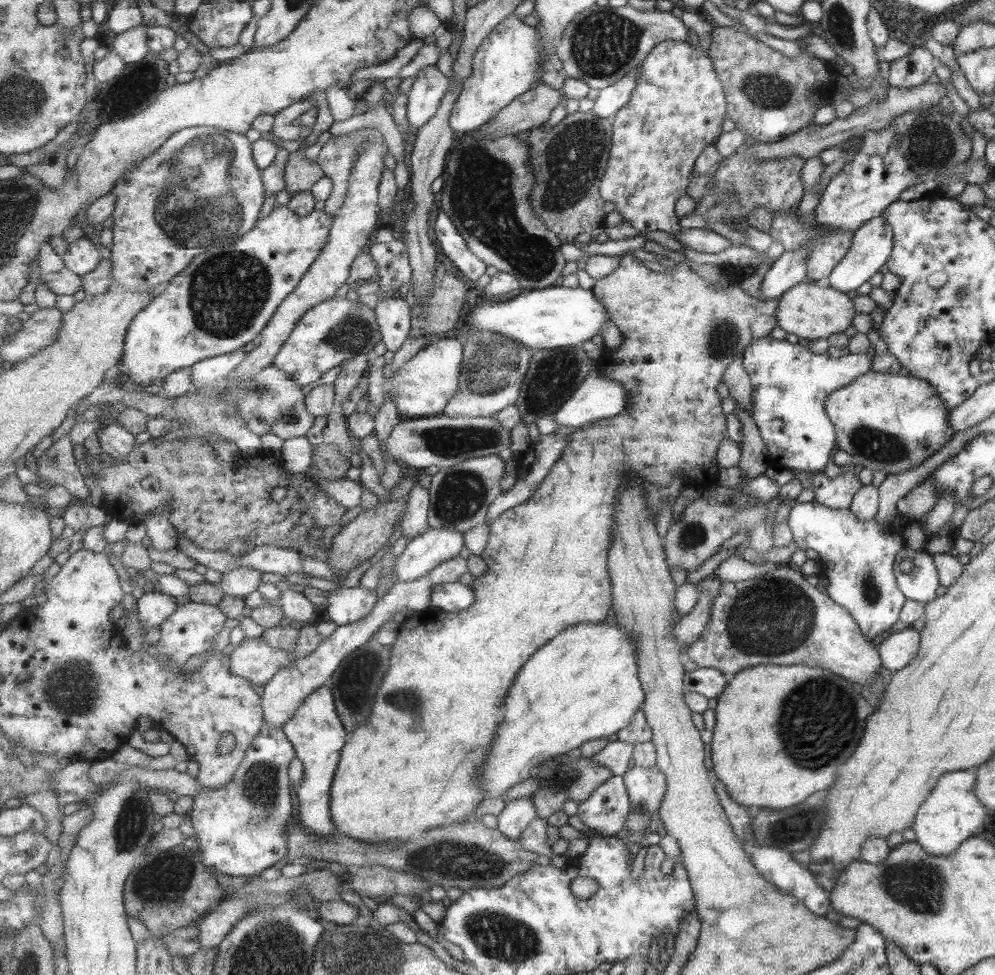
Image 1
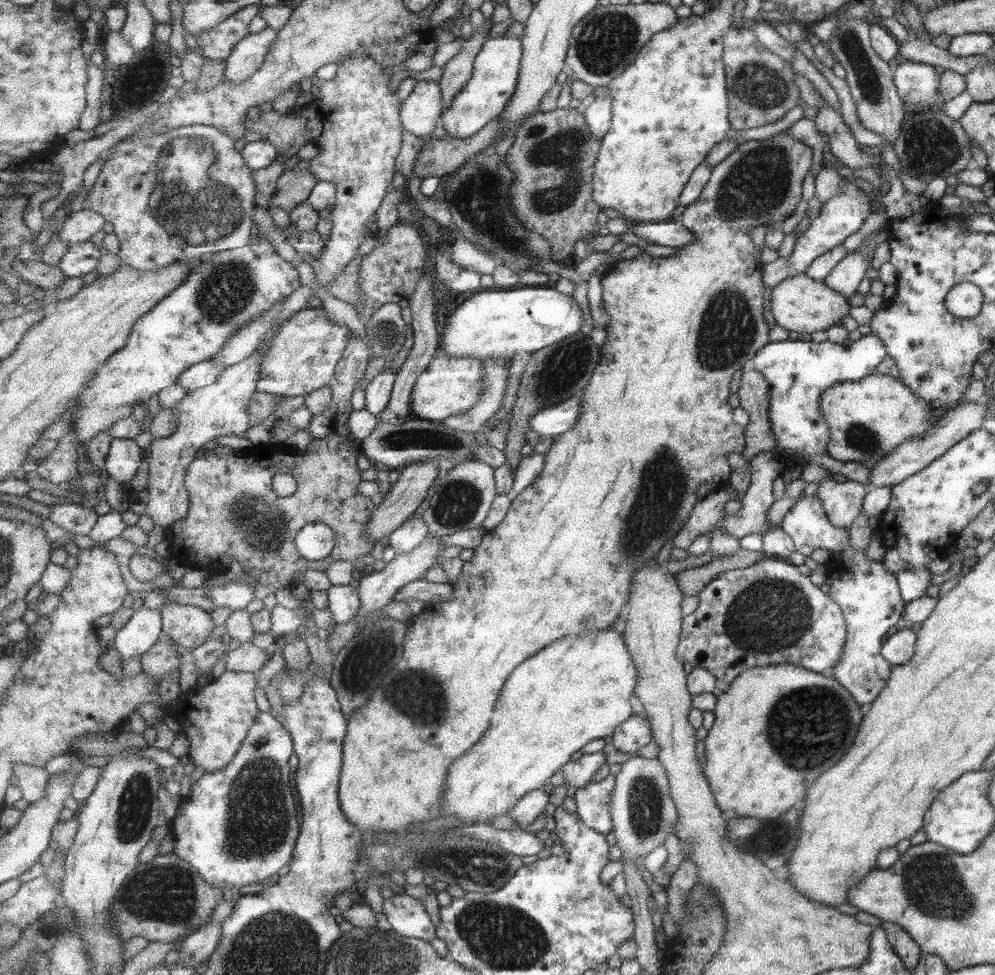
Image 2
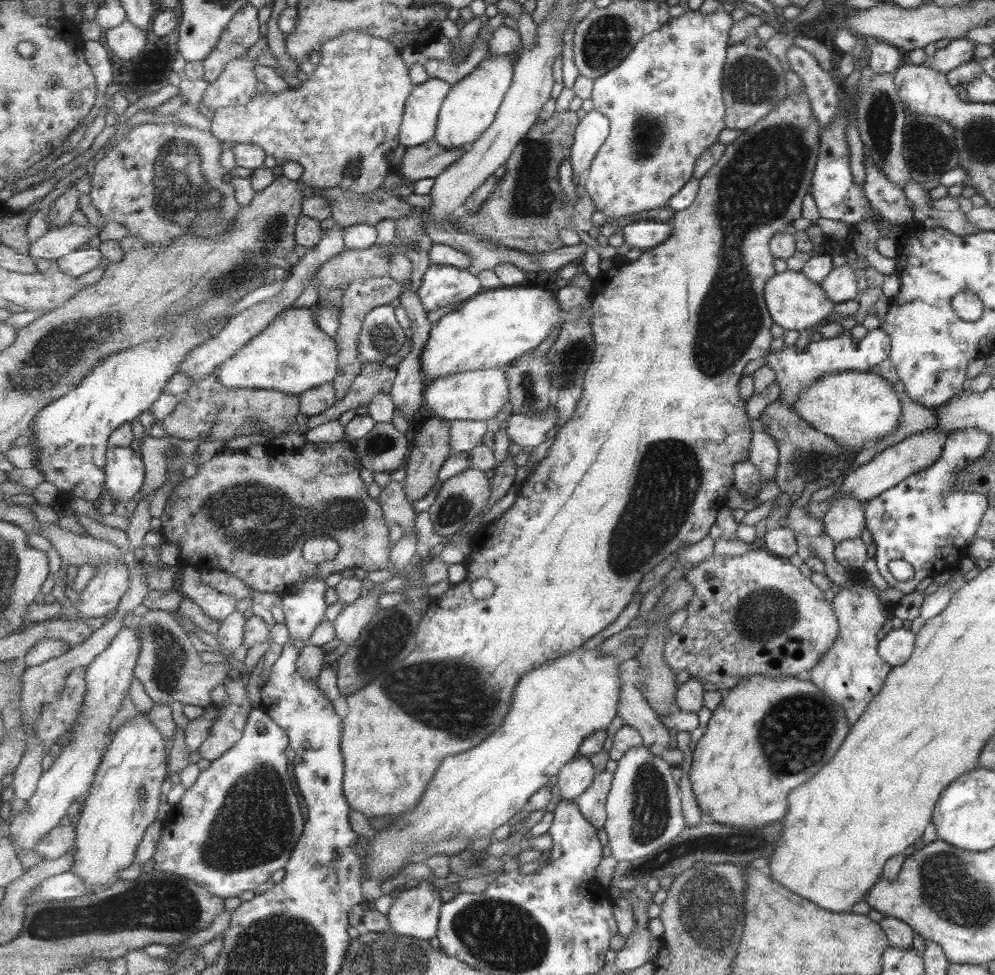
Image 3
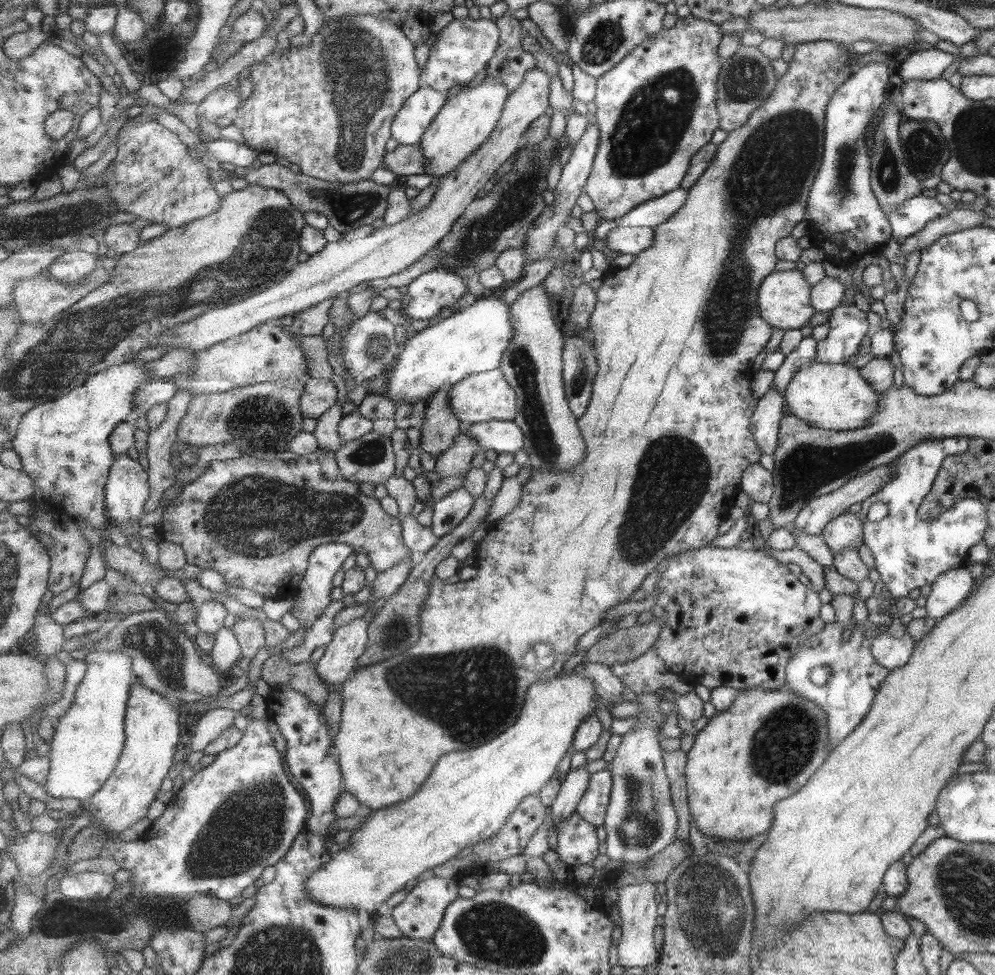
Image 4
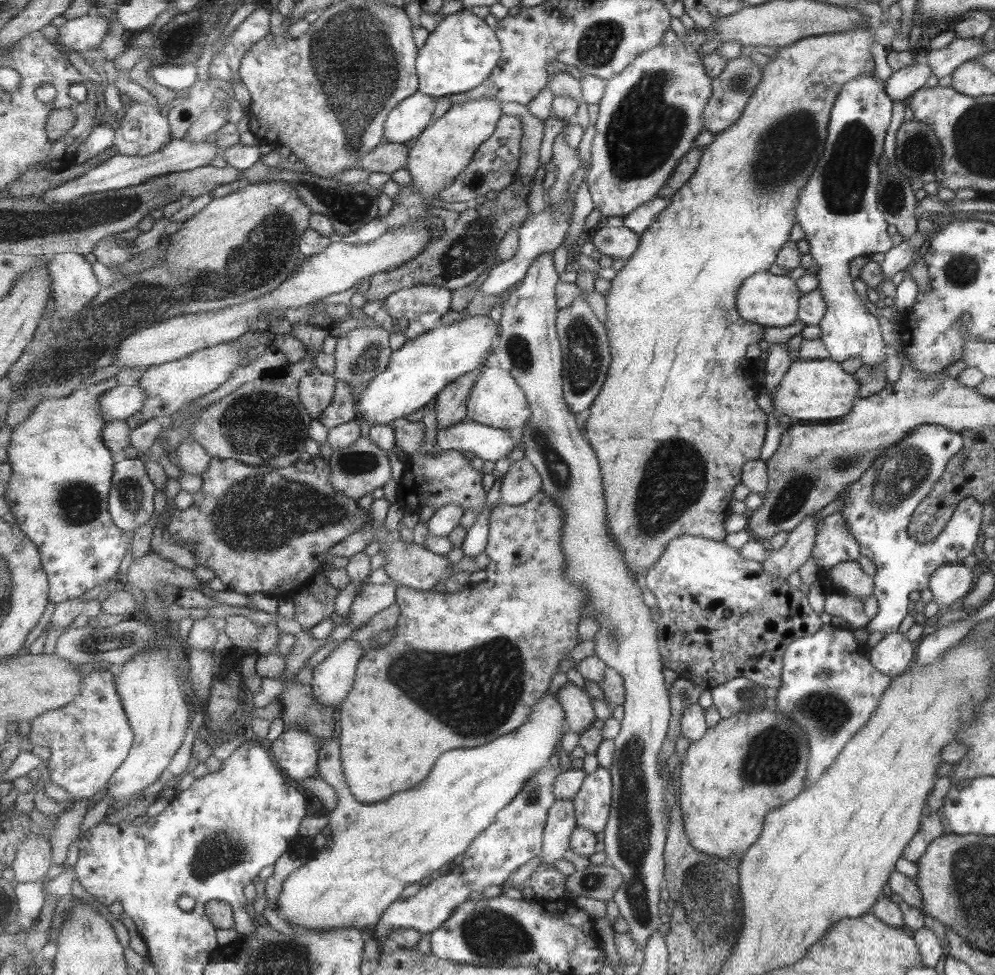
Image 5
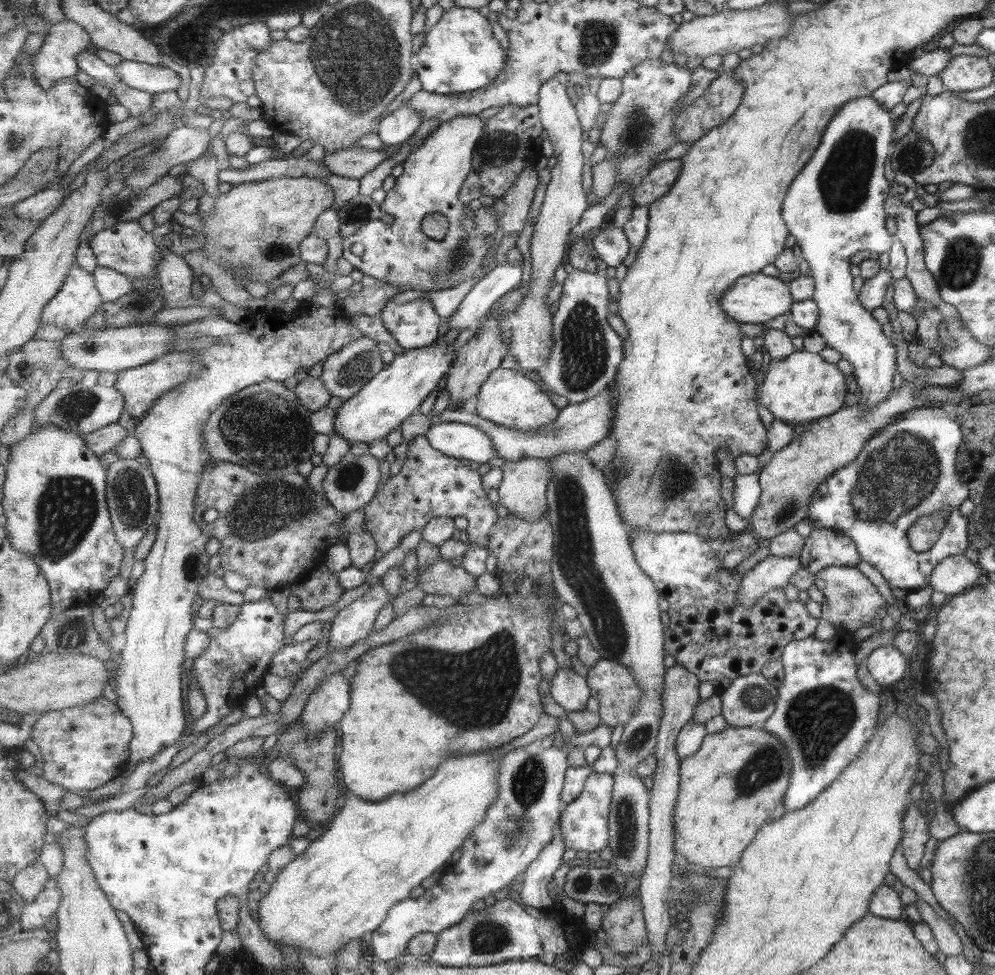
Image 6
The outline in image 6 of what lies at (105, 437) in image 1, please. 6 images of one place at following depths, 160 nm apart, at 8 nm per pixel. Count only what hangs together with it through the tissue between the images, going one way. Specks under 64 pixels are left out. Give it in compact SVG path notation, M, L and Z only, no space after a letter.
M121 459L108 467L108 507L114 521L115 534L125 552L133 551L145 538L147 530L156 526L160 518L160 494L154 472L135 459Z

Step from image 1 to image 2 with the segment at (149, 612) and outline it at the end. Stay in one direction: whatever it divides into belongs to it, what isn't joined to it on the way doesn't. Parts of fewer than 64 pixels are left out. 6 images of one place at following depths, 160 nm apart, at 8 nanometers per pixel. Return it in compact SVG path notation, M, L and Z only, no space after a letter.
M142 606L139 610L133 612L132 617L126 625L118 630L114 648L120 654L121 661L133 660L143 656L147 651L151 650L163 634L163 617L161 609L147 609L149 607Z

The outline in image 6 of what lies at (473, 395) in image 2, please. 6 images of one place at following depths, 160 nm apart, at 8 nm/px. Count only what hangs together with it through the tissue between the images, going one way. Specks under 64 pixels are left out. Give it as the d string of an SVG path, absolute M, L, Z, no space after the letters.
M502 367L497 368L483 384L481 393L473 403L473 409L487 420L520 431L539 431L544 427L553 427L562 412L553 404L553 400L540 390L537 383L517 370Z

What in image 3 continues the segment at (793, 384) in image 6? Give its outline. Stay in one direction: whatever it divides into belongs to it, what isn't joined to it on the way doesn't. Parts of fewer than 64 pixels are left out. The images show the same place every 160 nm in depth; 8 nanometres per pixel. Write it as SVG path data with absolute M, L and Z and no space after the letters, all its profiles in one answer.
M867 371L824 374L811 382L795 400L793 410L808 425L833 437L840 448L861 448L881 439L898 426L899 399L882 376Z

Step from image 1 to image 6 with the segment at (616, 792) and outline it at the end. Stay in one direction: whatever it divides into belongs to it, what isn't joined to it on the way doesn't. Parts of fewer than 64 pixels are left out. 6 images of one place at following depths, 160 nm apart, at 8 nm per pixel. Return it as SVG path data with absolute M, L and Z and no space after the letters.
M593 772L585 785L584 792L572 803L564 806L560 825L566 848L579 852L601 852L610 846L610 811L613 804L615 778L611 774Z

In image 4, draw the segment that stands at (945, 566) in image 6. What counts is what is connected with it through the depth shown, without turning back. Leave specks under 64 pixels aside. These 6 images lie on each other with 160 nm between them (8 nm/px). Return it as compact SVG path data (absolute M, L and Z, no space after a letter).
M961 566L942 572L933 584L924 605L926 617L933 620L942 618L957 608L969 594L974 578L969 575L968 566Z

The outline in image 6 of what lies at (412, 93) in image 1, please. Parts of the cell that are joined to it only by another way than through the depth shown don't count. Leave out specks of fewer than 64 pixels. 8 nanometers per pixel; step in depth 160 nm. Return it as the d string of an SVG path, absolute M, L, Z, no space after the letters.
M402 106L381 120L377 134L384 145L406 144L423 124L423 117L410 106Z

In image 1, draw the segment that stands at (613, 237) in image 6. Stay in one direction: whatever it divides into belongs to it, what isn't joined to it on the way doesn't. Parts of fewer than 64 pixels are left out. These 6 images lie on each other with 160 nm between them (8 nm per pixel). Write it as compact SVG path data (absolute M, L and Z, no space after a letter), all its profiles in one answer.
M708 228L679 229L673 237L680 242L681 247L695 250L695 252L703 252L703 254L719 254L732 245L728 239Z

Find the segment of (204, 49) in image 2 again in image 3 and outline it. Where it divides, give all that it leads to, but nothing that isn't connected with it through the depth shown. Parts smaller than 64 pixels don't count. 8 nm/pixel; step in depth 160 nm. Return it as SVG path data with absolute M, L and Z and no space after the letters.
M247 3L229 23L218 46L204 61L203 79L209 84L225 72L229 63L247 54L247 50L261 38L259 10Z

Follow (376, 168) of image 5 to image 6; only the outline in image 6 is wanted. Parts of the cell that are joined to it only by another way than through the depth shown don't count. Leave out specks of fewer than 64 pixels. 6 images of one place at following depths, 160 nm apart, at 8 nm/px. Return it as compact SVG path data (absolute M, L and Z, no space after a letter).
M383 144L379 149L367 149L353 145L334 153L326 153L321 161L333 174L362 179L387 159L387 150L402 150L404 145Z

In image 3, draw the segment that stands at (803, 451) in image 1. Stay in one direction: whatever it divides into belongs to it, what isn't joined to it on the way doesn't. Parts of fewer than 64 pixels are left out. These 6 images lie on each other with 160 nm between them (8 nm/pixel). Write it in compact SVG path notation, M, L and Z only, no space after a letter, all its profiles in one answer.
M875 328L868 331L863 339L859 340L854 346L852 337L848 330L843 330L843 334L839 334L833 338L820 339L816 342L809 342L805 345L801 353L796 353L794 345L781 347L775 353L769 353L765 356L765 365L774 370L776 380L779 386L780 403L787 405L792 411L795 408L795 400L797 396L803 392L803 388L807 388L811 382L815 384L815 379L824 374L840 373L843 371L861 371L868 372L870 366L879 364L882 360L888 358L890 354L890 336L883 330Z

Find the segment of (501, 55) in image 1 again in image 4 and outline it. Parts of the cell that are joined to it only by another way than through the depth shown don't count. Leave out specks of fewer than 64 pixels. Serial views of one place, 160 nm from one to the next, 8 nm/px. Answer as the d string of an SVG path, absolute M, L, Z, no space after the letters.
M487 77L480 85L449 97L446 106L420 142L426 173L437 179L462 166L494 134L510 95L509 89L502 82Z

